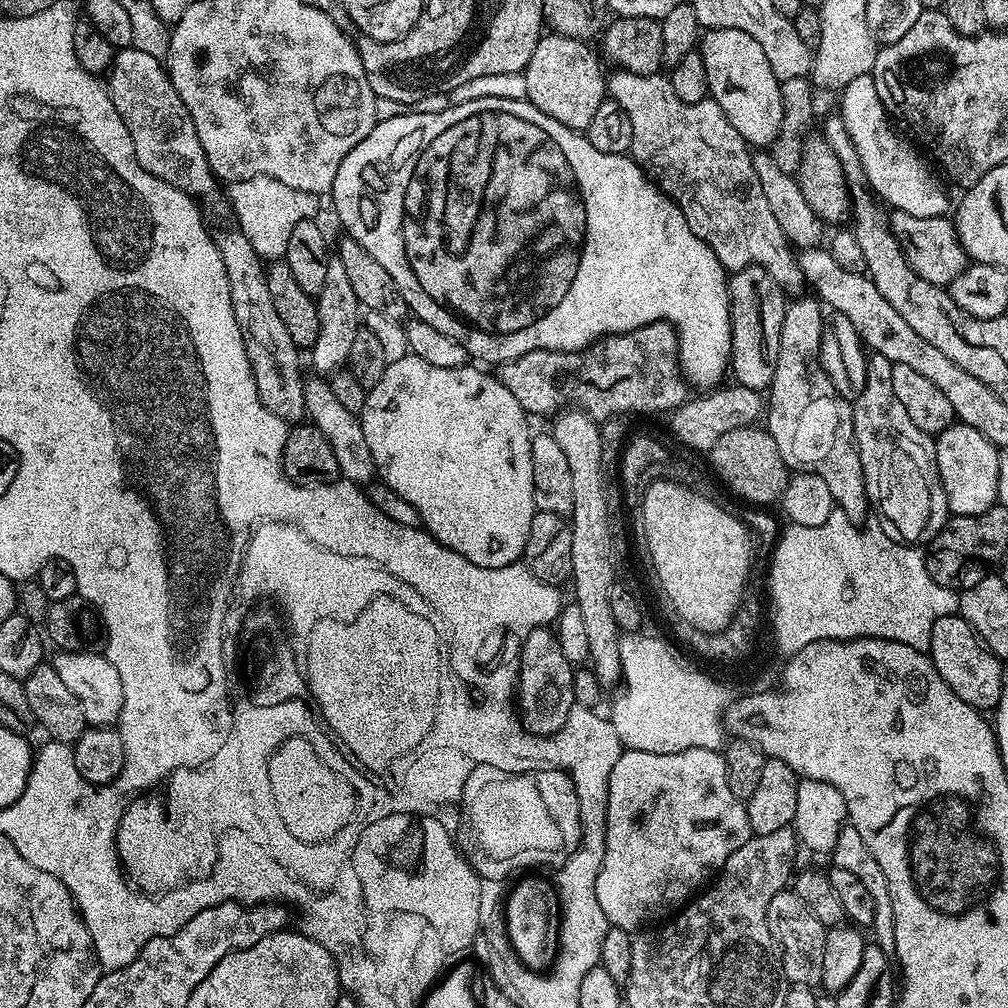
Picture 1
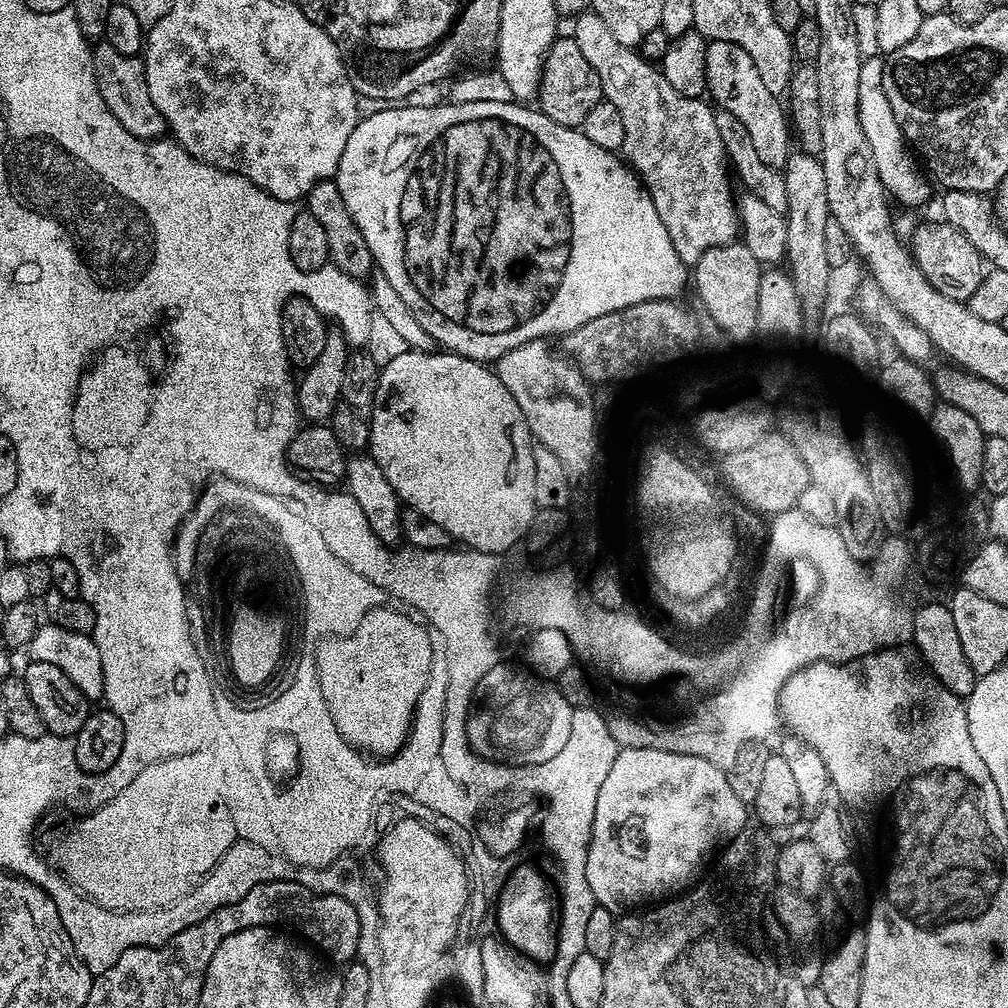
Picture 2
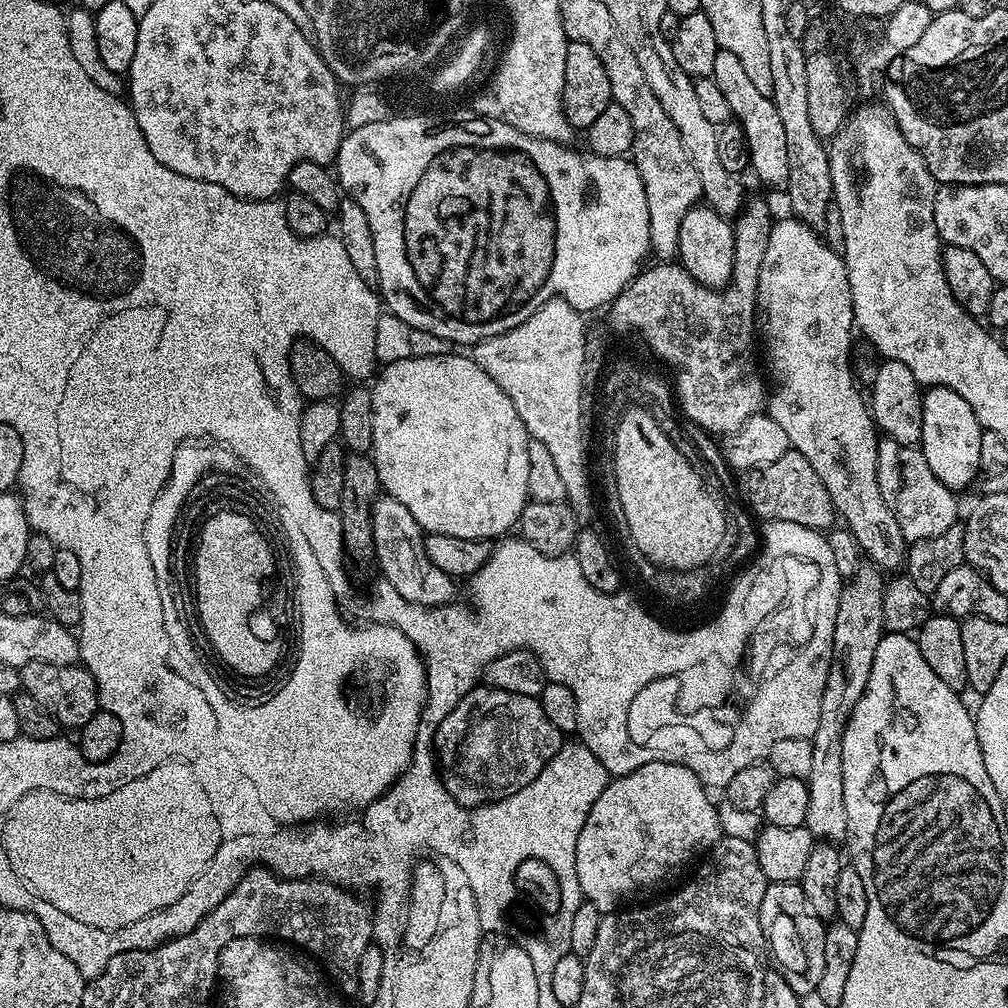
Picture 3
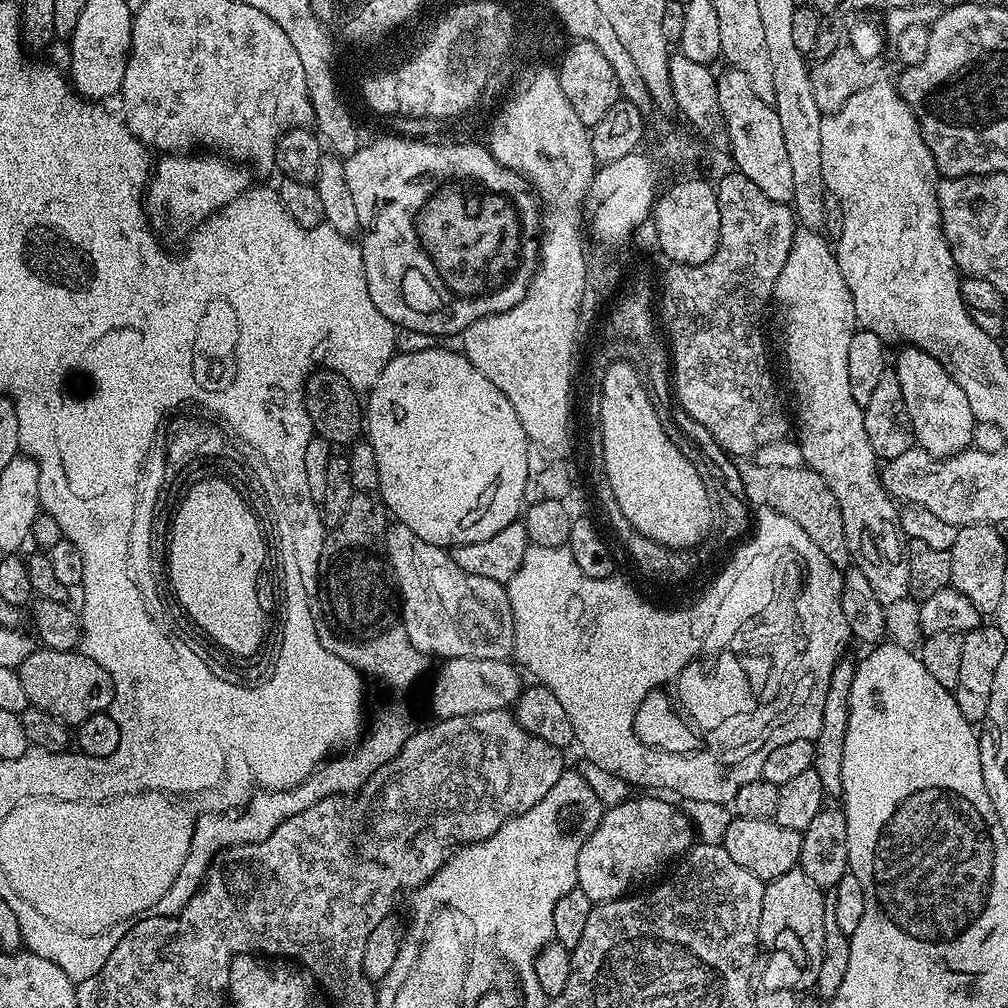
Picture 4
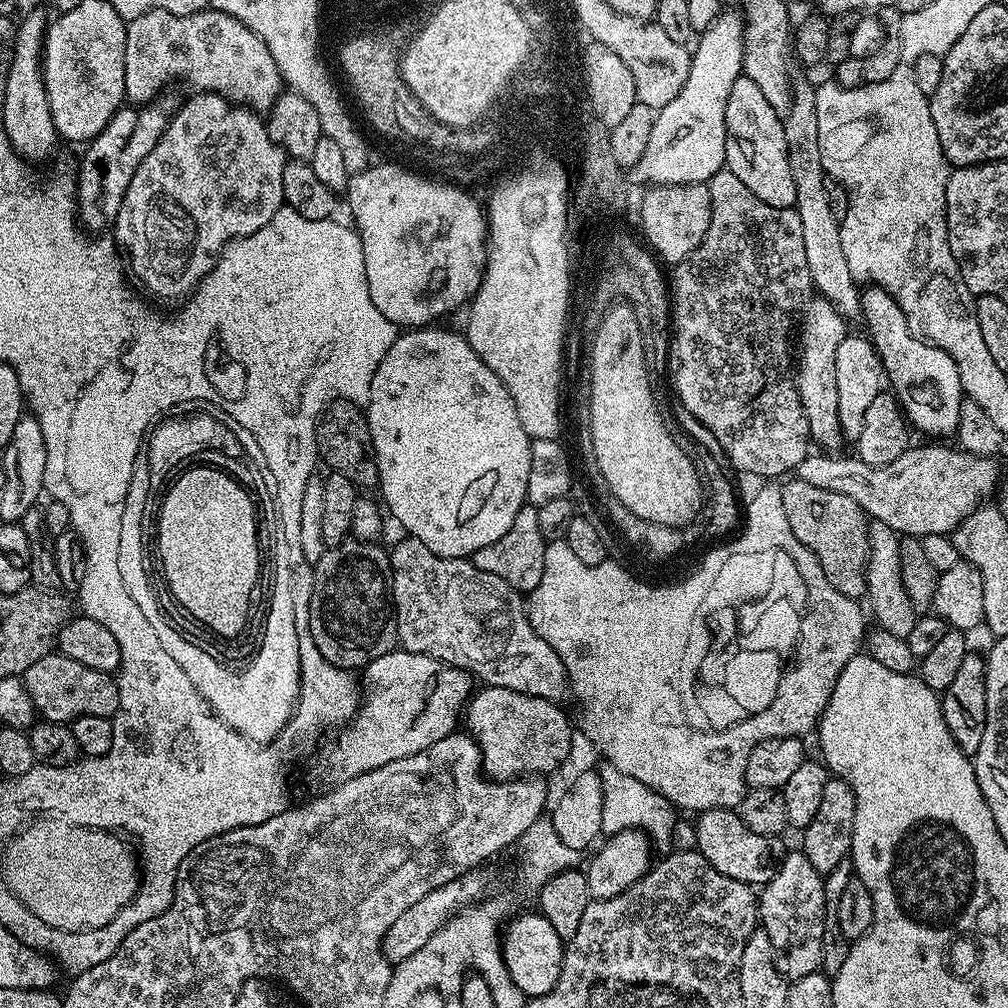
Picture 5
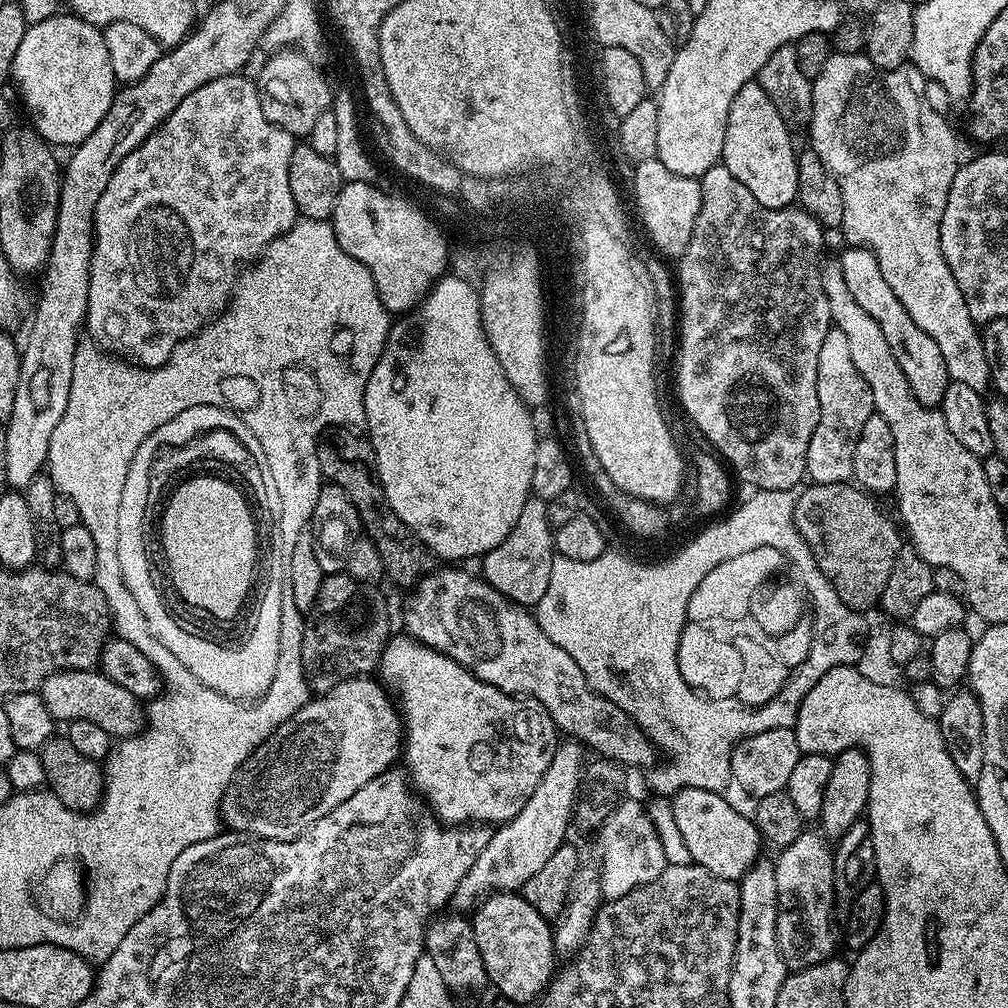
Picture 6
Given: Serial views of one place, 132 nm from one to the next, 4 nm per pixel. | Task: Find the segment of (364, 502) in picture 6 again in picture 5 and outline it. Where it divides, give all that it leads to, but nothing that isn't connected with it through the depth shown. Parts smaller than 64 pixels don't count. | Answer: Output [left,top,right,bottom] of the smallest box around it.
[316,400,380,489]

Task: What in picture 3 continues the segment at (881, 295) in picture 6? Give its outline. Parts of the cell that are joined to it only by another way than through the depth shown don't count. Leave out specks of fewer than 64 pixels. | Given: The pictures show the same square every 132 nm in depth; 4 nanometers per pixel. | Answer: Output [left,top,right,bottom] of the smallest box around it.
[919,386,985,490]

